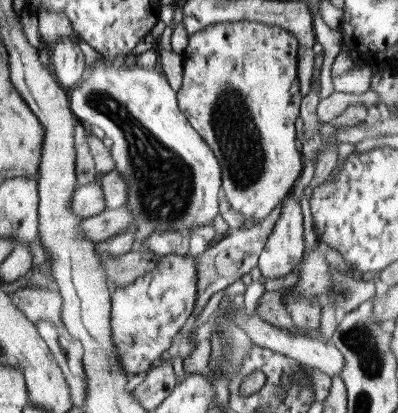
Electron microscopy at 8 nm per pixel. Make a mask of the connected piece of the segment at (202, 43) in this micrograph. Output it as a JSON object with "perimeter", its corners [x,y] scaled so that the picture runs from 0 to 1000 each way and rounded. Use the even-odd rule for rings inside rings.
{"perimeter":[[[598,48],[598,53],[558,53],[528,58],[528,65],[508,68],[508,75],[472,90],[472,114],[452,138],[460,148],[460,199],[445,223],[445,252],[455,271],[477,293],[477,300],[497,317],[497,324],[518,341],[553,392],[555,460],[578,489],[588,508],[603,511],[616,528],[653,540],[688,504],[704,504],[711,484],[734,467],[736,453],[751,438],[764,404],[764,380],[744,358],[744,286],[756,262],[754,203],[749,194],[749,121],[751,109],[724,73],[693,61],[676,61],[633,48]]]}

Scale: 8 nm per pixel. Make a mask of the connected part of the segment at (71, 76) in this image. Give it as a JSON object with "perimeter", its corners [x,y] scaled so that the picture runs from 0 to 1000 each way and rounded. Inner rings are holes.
{"perimeter":[[[158,92],[131,111],[131,165],[141,201],[161,218],[178,218],[204,203],[216,179],[214,143],[204,119],[173,92]]]}

